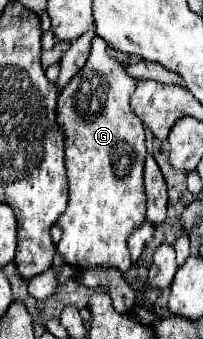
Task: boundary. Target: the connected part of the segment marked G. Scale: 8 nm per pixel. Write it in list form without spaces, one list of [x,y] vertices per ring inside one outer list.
[[[95,37],[85,67],[59,93],[57,123],[65,137],[69,205],[59,219],[63,237],[57,249],[79,271],[115,267],[125,273],[131,267],[127,235],[145,219],[143,163],[147,149],[143,123],[129,105],[135,79],[105,49],[107,43]]]

